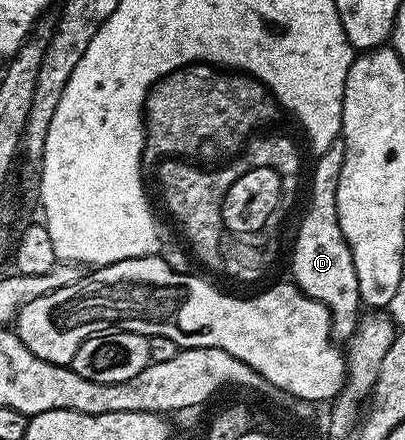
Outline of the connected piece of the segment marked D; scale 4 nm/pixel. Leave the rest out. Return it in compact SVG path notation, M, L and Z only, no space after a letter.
M341 141L332 143L323 154L317 155L316 161L314 183L310 186L310 203L298 226L294 251L290 254L290 270L294 273L292 281L302 293L328 308L333 337L349 340L358 331L363 304L356 280L356 268L352 264L352 252L340 232L340 220L336 212L336 188L340 180L340 168L344 164Z

